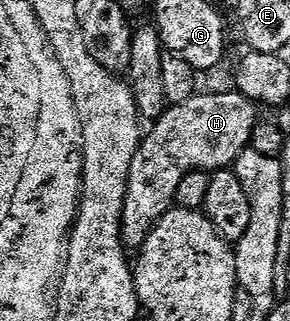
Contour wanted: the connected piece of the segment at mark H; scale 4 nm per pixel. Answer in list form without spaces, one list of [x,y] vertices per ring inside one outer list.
[[[236,89],[222,91],[219,95],[196,93],[188,101],[167,106],[166,112],[153,120],[154,127],[145,132],[136,157],[132,157],[132,169],[128,175],[128,189],[124,213],[122,214],[122,241],[130,249],[141,249],[149,237],[150,230],[175,206],[176,189],[189,171],[209,171],[211,173],[233,168],[234,163],[255,141],[254,130],[258,127],[259,104]]]

